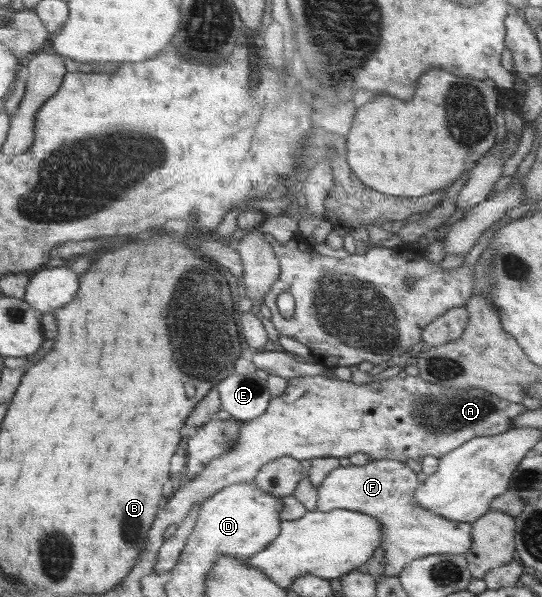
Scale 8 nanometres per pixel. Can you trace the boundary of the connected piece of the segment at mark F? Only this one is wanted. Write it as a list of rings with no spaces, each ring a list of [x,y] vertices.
[[[380,459],[364,466],[346,466],[334,470],[317,488],[316,510],[334,509],[362,511],[374,515],[382,523],[385,568],[381,578],[395,577],[414,559],[430,554],[466,555],[474,546],[471,522],[454,521],[414,505],[414,494],[421,482],[407,464],[398,460]]]

